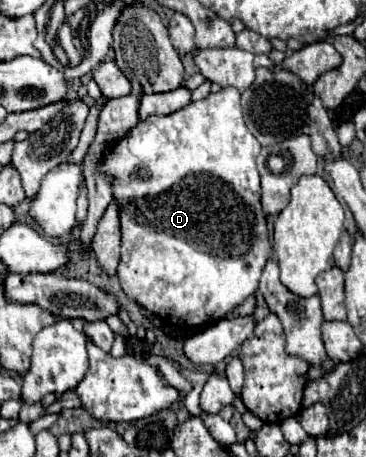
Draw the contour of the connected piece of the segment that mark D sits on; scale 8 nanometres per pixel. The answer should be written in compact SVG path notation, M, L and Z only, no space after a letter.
M226 87L220 93L210 93L204 101L192 101L190 105L186 105L184 109L172 115L150 117L148 121L138 121L138 125L114 145L112 153L104 159L100 169L114 177L114 197L120 199L122 255L120 255L120 265L118 265L118 277L128 297L132 297L138 305L144 305L148 311L152 311L162 321L186 323L186 325L198 327L198 325L212 321L214 317L222 319L226 313L230 313L234 307L238 307L246 297L250 297L258 289L260 275L264 271L268 255L272 253L270 241L268 241L266 215L262 213L262 205L260 205L260 175L256 169L256 155L260 153L260 149L262 149L260 143L248 131L242 119L240 93L234 87Z

